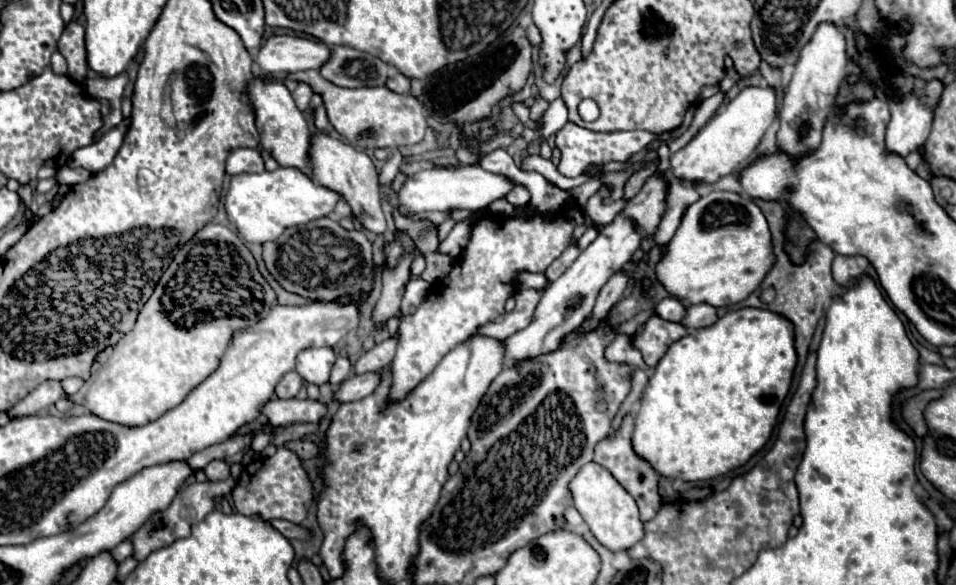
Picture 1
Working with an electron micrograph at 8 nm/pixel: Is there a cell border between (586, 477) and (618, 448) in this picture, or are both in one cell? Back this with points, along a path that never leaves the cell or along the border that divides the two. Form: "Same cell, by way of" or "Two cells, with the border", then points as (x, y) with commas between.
Two cells, with the border (594, 461), (603, 468), (606, 468), (613, 475), (613, 478), (633, 497), (640, 512), (640, 519), (644, 523)

